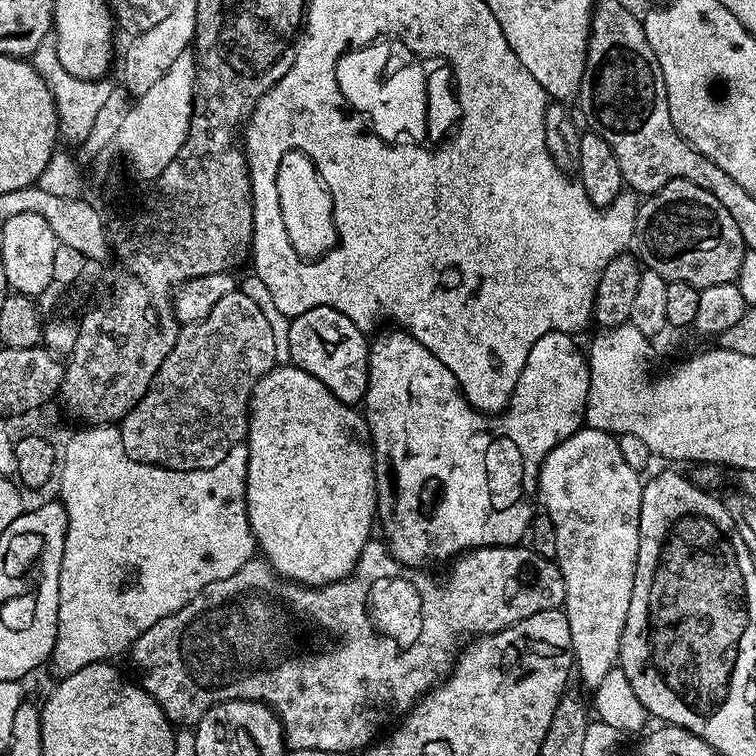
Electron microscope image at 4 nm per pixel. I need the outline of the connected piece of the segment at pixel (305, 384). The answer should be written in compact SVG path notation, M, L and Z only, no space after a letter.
M284 362L271 368L260 379L258 386L254 386L252 401L248 407L246 443L248 465L244 471L244 507L248 509L250 530L252 537L256 539L259 555L267 560L268 565L285 580L292 580L295 584L307 584L310 588L323 588L325 584L333 584L349 576L355 570L362 546L368 544L378 520L376 514L376 460L372 456L372 437L368 434L368 421L353 405L344 404L330 389L322 386L322 382L318 382L318 378L314 378L306 370L297 368L291 362Z

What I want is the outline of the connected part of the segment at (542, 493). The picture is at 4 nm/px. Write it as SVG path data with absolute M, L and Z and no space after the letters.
M599 426L581 427L579 432L554 446L540 467L538 496L544 499L543 511L550 522L554 522L554 559L566 584L562 610L570 622L572 659L575 671L580 671L580 680L588 690L595 690L602 678L617 667L620 658L620 643L626 626L626 614L630 610L638 562L640 507L644 489L640 476L641 473L630 466L626 458L622 458L619 439L611 432L603 432Z

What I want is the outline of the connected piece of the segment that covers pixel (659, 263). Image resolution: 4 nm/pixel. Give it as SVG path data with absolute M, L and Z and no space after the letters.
M671 180L645 200L648 201L645 204L643 201L636 209L634 237L634 252L644 268L654 270L654 274L662 274L664 280L689 283L698 289L730 284L739 277L746 251L744 239L742 234L738 234L734 218L730 218L730 213L718 198L714 198L714 194L702 190L702 186L694 186L694 182L689 180Z

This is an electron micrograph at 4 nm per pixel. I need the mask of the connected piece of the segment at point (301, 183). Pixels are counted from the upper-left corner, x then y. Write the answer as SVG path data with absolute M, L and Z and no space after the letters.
M288 151L282 156L276 171L276 192L286 226L288 244L297 256L313 260L323 256L336 243L336 227L333 222L333 204L329 192L320 180L313 162L304 152Z

